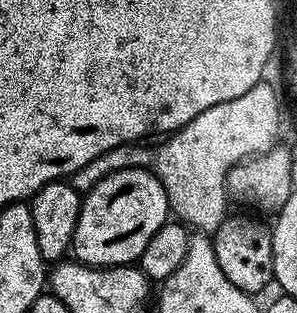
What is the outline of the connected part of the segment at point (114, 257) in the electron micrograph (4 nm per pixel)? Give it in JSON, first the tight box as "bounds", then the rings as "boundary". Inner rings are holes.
{"bounds":[71,168,169,269],"boundary":[[[151,168],[119,169],[83,194],[72,236],[71,256],[83,265],[97,265],[99,269],[139,262],[146,243],[154,239],[154,231],[169,217],[168,196]]]}

